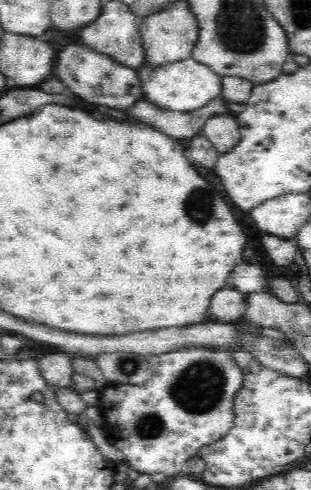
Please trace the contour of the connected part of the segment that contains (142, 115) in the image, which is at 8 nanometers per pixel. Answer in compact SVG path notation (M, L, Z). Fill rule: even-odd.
M221 96L215 97L199 109L191 111L171 111L160 108L157 104L147 99L138 100L133 109L127 111L127 115L137 117L137 121L149 121L153 129L161 129L161 133L169 134L169 137L193 137L202 131L204 123L208 118L216 115L232 114L225 108Z

